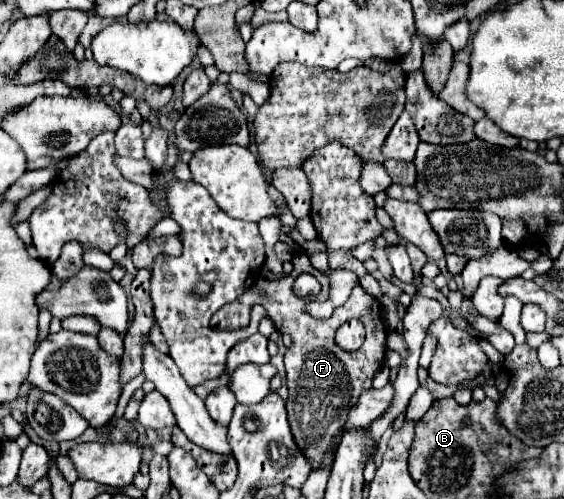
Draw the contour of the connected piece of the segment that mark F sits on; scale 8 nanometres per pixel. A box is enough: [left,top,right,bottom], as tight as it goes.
[211,253,385,471]

